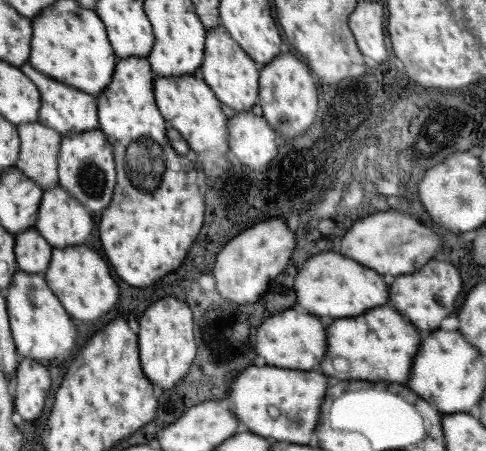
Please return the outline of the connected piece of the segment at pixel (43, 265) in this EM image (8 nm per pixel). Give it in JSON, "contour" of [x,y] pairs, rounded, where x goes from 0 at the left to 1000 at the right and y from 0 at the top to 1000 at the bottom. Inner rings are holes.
{"contour":[[[70,503],[31,517],[29,570],[39,599],[88,610],[103,579],[103,541],[74,512]]]}

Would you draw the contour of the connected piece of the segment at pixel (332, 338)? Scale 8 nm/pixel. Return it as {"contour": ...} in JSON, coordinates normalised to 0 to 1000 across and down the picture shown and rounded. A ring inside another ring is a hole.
{"contour":[[[767,683],[735,705],[685,710],[673,727],[673,780],[656,807],[669,834],[689,834],[698,843],[796,843],[833,847],[842,838],[846,798],[862,772],[862,749],[854,727],[833,714],[809,683]]]}

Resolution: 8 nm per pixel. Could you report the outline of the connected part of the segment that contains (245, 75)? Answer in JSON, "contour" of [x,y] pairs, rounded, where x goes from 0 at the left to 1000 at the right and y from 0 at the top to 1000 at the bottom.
{"contour":[[[453,53],[422,69],[418,133],[405,164],[453,228],[471,235],[484,248],[512,246],[531,226],[533,149]]]}

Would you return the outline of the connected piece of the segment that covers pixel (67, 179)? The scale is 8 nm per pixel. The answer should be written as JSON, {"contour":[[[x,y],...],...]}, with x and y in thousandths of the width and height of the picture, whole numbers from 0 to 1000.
{"contour":[[[200,284],[165,295],[142,295],[123,304],[117,344],[117,408],[156,439],[179,466],[212,466],[224,452],[237,377],[233,377],[233,326]]]}

